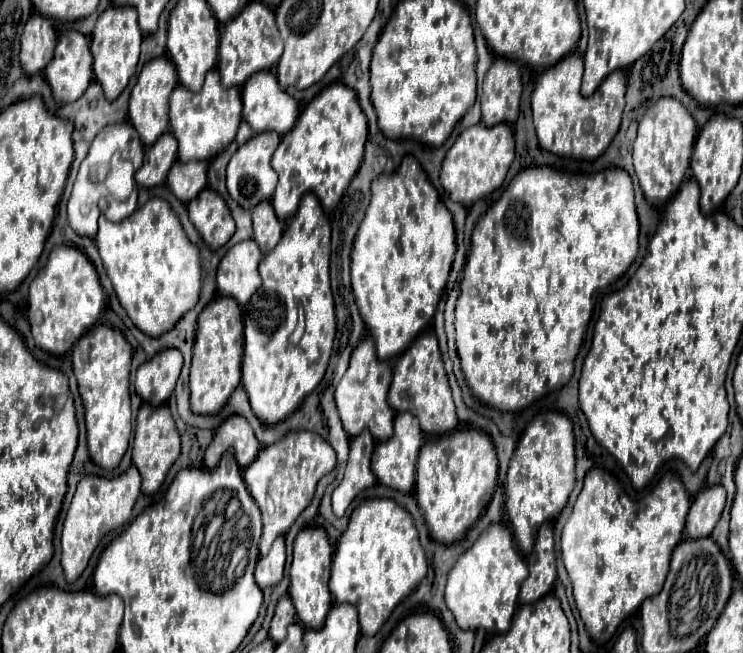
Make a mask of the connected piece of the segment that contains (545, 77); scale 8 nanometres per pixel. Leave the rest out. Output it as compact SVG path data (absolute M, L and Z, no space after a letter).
M570 54L556 66L548 68L534 86L532 92L532 112L534 126L538 134L540 148L562 158L576 160L596 160L612 142L620 128L620 118L624 110L626 76L622 70L614 70L602 82L592 98L582 98L582 56Z

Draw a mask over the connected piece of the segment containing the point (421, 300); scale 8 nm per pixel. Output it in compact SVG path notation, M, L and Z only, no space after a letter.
M408 156L394 174L384 174L372 184L372 200L360 222L352 250L352 292L360 316L376 342L380 360L400 356L432 320L448 282L456 252L456 230L450 210L440 202L420 164Z

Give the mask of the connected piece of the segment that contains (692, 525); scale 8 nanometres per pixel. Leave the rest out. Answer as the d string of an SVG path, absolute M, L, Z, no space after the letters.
M722 486L702 488L690 506L688 522L686 522L686 536L688 538L710 536L716 522L722 516L724 506L726 506L726 490Z

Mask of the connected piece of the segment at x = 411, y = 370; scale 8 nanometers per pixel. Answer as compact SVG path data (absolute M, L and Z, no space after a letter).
M426 332L416 338L416 342L398 358L394 366L392 386L388 390L388 404L396 412L412 412L418 418L420 428L428 434L446 434L458 426L452 392L438 350L438 340L432 332Z

